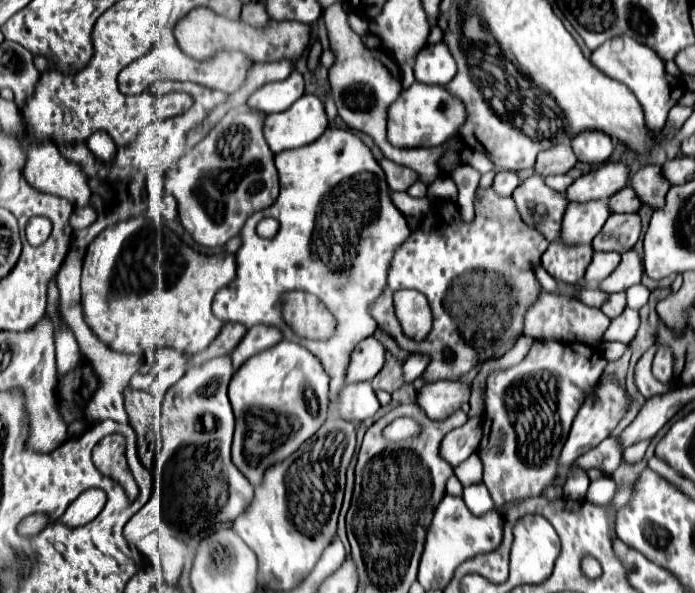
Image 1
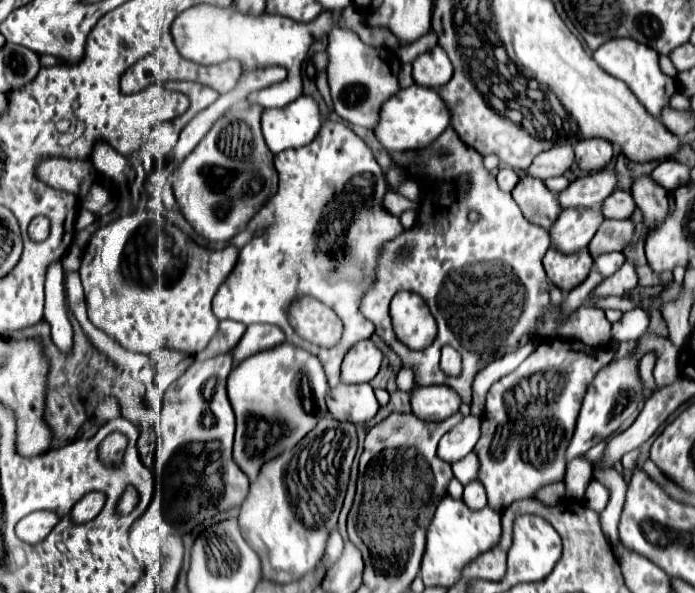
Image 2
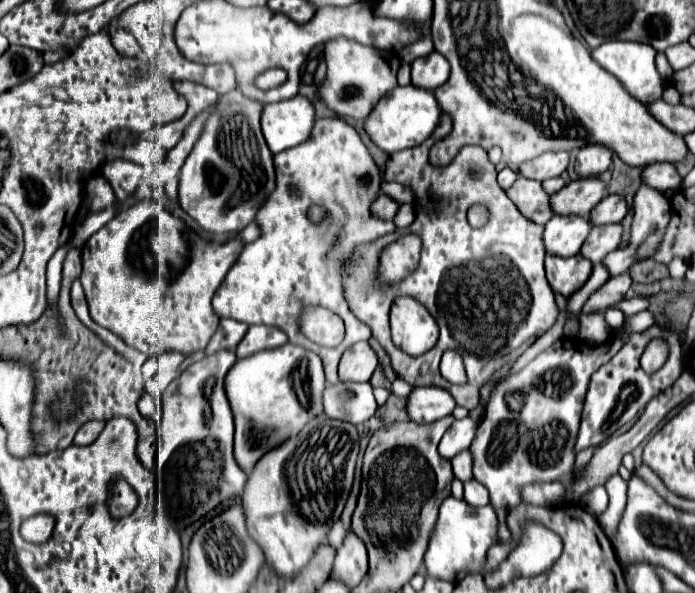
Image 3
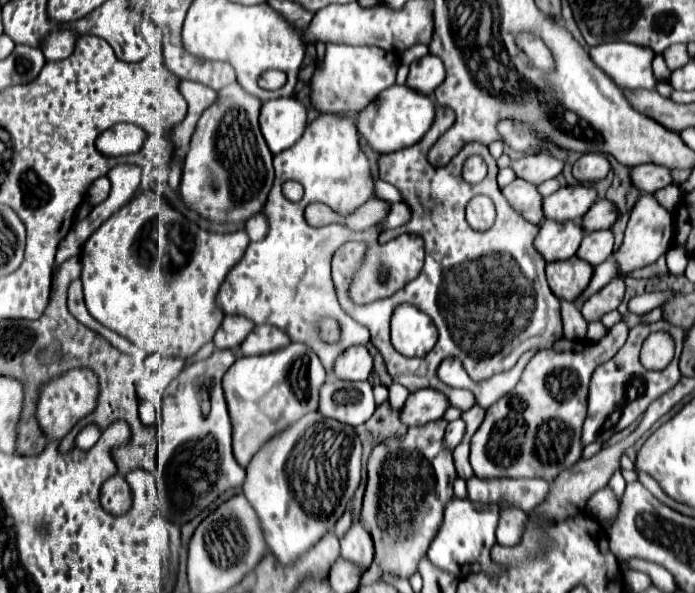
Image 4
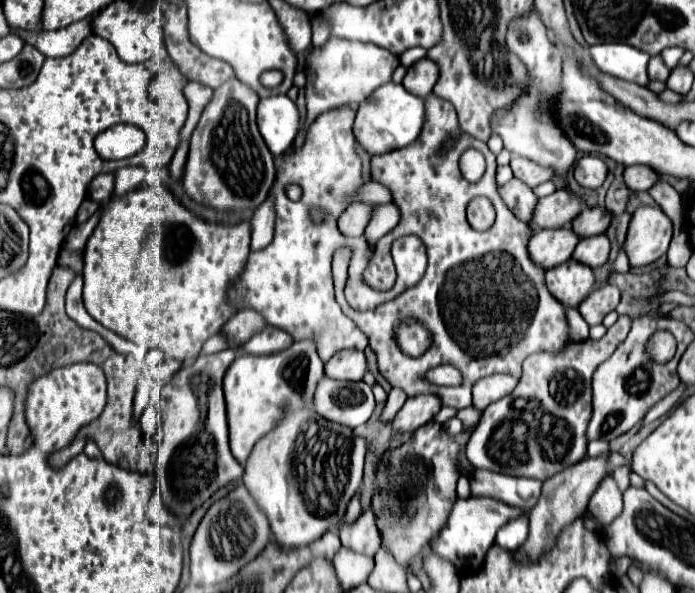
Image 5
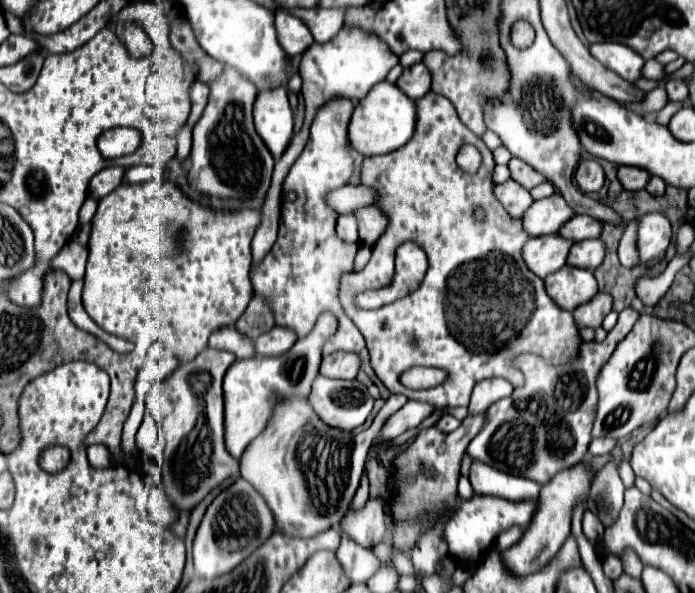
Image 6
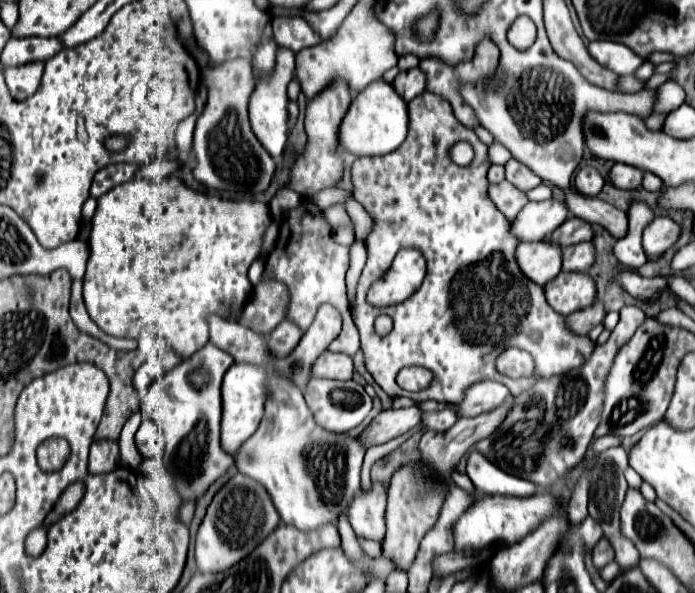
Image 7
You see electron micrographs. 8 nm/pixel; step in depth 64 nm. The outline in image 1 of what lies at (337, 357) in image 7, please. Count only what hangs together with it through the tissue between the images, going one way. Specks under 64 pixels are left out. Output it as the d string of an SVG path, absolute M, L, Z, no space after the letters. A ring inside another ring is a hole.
M374 336L362 340L350 356L350 362L346 368L346 384L372 380L380 372L382 364L384 364L382 344Z

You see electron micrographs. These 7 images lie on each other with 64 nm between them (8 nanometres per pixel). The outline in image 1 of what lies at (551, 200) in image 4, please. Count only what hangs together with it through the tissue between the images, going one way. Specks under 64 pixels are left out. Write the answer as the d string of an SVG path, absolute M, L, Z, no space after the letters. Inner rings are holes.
M606 162L596 170L580 176L564 192L568 202L590 202L590 200L608 200L614 192L628 184L628 166L622 162Z

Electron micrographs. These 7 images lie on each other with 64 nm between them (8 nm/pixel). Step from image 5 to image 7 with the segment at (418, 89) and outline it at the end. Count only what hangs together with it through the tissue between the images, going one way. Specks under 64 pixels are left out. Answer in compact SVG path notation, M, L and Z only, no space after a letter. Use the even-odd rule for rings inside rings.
M412 68L408 72L400 72L394 82L392 82L392 88L396 92L400 92L400 96L408 102L412 98L416 98L418 94L422 94L426 88L424 88L426 80L424 80L424 72L420 72L420 68Z

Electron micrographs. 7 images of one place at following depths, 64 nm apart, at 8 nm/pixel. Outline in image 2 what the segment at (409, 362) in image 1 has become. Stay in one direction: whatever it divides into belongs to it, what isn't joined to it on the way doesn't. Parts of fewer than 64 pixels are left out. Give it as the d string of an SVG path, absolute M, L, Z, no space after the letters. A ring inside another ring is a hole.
M402 368L400 372L398 372L398 376L396 376L396 386L398 386L398 390L402 390L402 392L410 392L416 384L414 384L414 372L410 370L410 368Z

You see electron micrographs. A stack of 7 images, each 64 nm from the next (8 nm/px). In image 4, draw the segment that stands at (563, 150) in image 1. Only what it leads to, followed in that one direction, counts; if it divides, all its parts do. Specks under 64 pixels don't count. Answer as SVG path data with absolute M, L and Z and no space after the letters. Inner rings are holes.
M538 154L538 156L524 156L512 162L512 170L516 172L518 178L532 182L532 184L542 184L550 178L556 178L564 168L562 160L556 160L554 156L548 154Z

